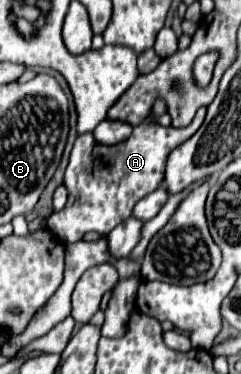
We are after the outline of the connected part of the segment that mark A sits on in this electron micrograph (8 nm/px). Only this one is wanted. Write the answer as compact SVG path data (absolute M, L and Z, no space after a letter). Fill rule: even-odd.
M199 108L193 122L187 128L161 128L151 124L151 116L133 128L133 134L115 146L99 144L93 134L81 134L75 140L75 146L71 150L69 166L65 170L65 186L69 192L69 200L63 210L53 212L47 218L47 228L65 244L73 244L83 238L85 232L97 230L99 234L109 234L117 224L121 224L125 218L131 216L133 206L147 196L151 190L157 190L165 176L165 162L167 156L183 144L187 138L191 138L197 128L205 120L205 108ZM87 164L95 164L99 168L85 168ZM109 164L109 172L101 166Z

